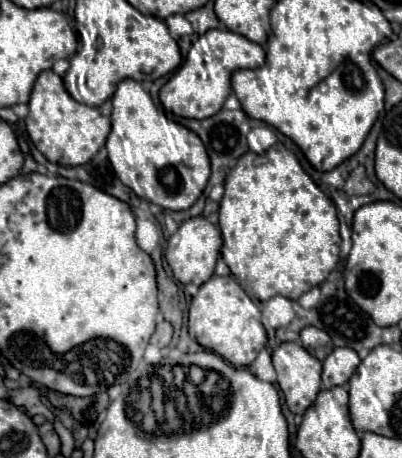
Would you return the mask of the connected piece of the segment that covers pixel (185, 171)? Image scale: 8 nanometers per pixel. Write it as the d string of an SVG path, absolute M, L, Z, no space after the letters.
M122 80L118 84L118 90L112 96L112 132L106 140L108 160L116 172L116 176L136 192L136 196L158 204L166 210L186 210L190 208L198 196L202 194L204 186L210 178L210 160L206 156L206 148L202 140L188 128L176 124L174 120L168 120L162 110L156 108L150 94L140 86L136 80Z

